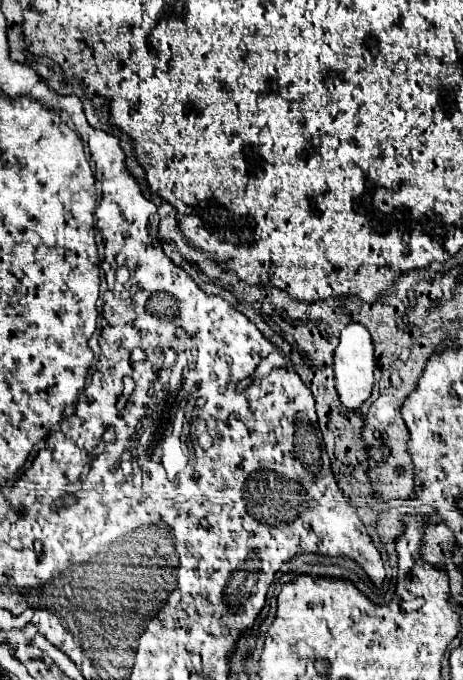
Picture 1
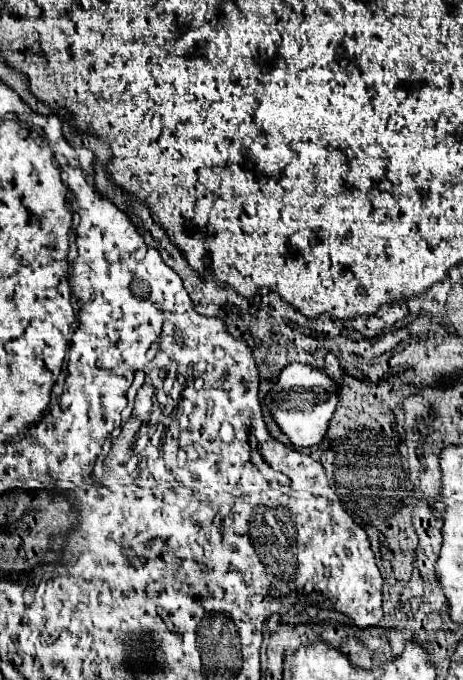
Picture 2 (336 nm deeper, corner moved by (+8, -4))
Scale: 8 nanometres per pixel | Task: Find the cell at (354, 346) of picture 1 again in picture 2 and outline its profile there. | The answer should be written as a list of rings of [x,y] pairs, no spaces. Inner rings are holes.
[[[293,362],[281,370],[277,384],[273,384],[265,396],[265,404],[271,410],[271,416],[279,430],[291,440],[297,450],[301,450],[319,444],[327,434],[329,418],[333,416],[339,400],[339,396],[335,396],[335,390],[335,382],[323,370]]]

